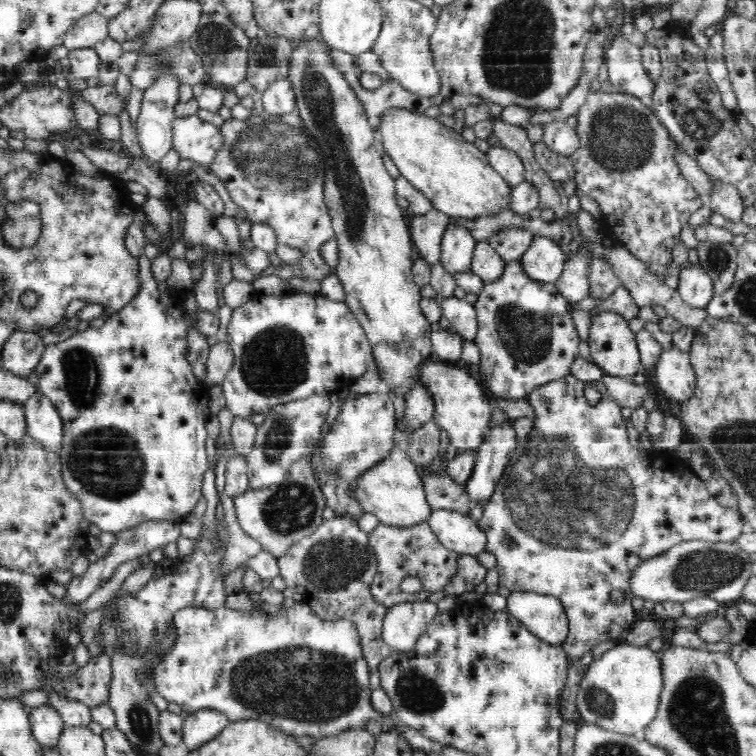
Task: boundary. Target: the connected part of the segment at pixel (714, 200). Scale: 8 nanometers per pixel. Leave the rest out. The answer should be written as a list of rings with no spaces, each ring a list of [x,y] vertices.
[[[713,180],[714,188],[708,194],[712,211],[722,213],[730,222],[742,221],[742,212],[745,210],[744,202],[738,189],[732,184],[726,184]]]

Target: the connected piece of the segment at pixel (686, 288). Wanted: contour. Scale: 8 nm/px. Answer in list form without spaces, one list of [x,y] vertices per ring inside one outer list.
[[[689,261],[680,272],[677,291],[682,300],[694,308],[706,308],[715,294],[710,276],[701,266]]]

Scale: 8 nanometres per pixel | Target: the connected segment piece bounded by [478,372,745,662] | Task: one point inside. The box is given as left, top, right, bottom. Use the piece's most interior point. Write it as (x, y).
(562, 522)

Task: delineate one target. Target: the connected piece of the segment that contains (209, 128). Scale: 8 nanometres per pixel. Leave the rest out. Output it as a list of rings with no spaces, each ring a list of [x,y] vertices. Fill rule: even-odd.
[[[196,113],[176,117],[171,124],[171,146],[174,146],[178,156],[209,167],[222,146],[219,127],[202,120]]]

